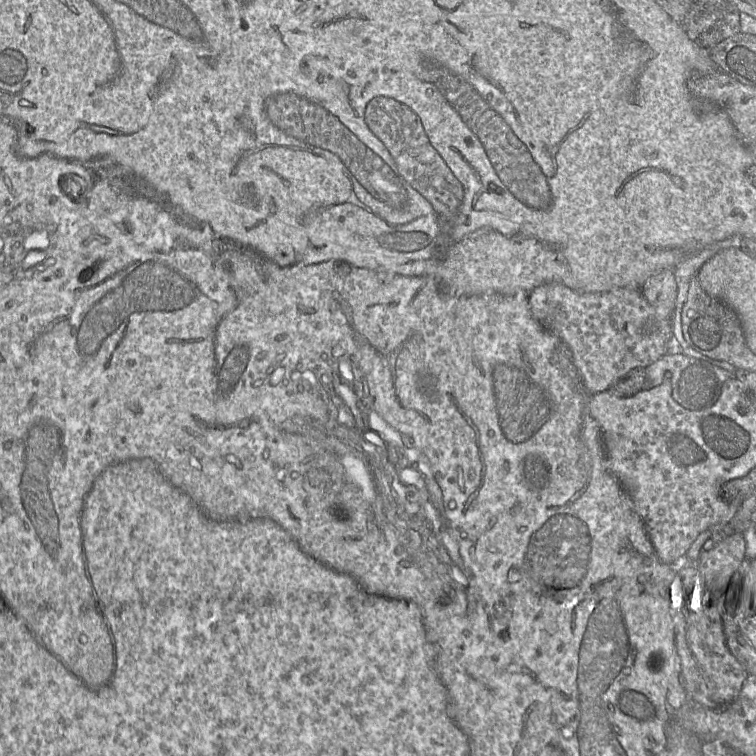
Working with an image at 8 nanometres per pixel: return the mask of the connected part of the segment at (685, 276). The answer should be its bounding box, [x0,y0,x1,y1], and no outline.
[673,235,741,362]

